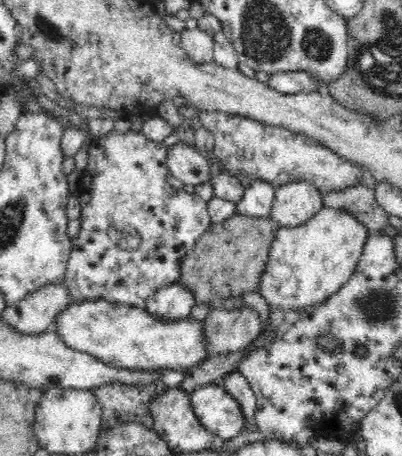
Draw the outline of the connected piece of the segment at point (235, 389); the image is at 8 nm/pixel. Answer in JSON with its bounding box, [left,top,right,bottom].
[214,371,256,433]

